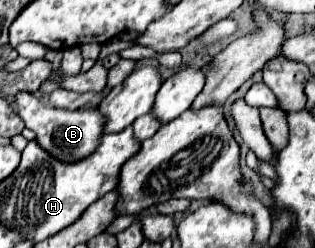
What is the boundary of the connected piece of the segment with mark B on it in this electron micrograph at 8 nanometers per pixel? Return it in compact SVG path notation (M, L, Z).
M30 91L16 93L16 105L18 115L24 119L26 127L30 127L36 133L36 141L48 151L54 153L54 157L62 161L76 161L78 157L86 157L98 145L98 137L102 137L102 117L98 117L96 109L88 111L64 111L54 109L50 105L42 105Z

